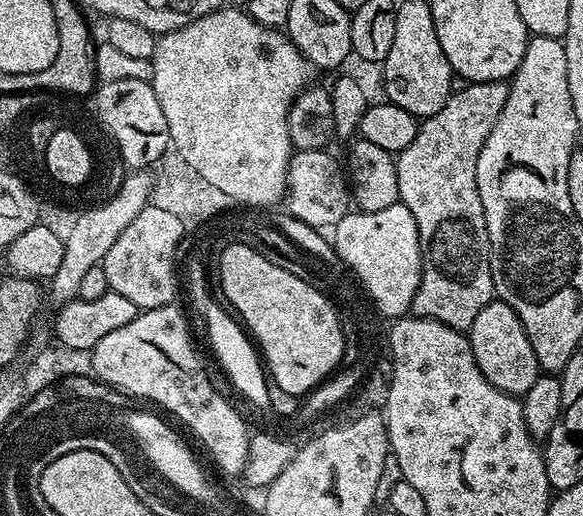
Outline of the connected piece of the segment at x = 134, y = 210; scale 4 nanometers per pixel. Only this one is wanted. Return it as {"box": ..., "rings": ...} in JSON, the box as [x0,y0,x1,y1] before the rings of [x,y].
{"box":[50,170,154,302],"rings":[[[136,170],[128,175],[123,177],[120,189],[114,195],[96,207],[85,208],[75,217],[77,220],[69,226],[68,232],[66,231],[63,237],[64,248],[60,250],[62,262],[58,272],[50,279],[52,296],[60,300],[59,302],[77,299],[78,286],[83,276],[94,266],[104,263],[106,250],[114,246],[118,234],[122,234],[126,226],[137,223],[141,219],[141,212],[149,207],[154,185],[153,177],[148,177],[149,173],[144,170]]]}

